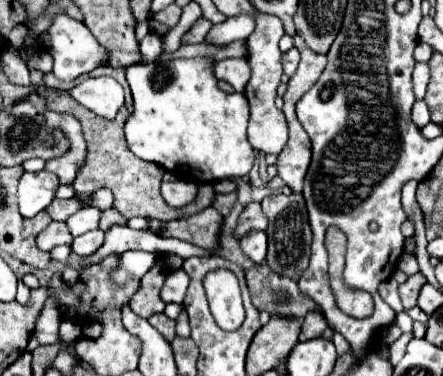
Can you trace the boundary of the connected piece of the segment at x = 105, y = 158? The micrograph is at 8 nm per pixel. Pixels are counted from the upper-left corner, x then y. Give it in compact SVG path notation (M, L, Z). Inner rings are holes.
M31 71L31 83L35 87L35 91L47 101L53 99L53 111L57 113L69 113L73 117L79 119L79 123L83 125L83 133L85 133L85 141L87 141L87 163L85 169L81 169L81 173L77 175L75 181L75 191L77 193L93 193L101 187L107 187L113 191L115 195L115 209L119 213L123 213L125 219L133 219L133 217L151 217L151 219L159 219L159 221L173 221L173 219L181 219L181 217L189 217L193 213L199 213L201 209L207 209L213 199L215 199L215 191L209 183L199 187L199 193L195 197L195 201L191 201L187 207L179 207L173 209L169 207L160 193L162 176L165 169L160 165L153 165L147 161L141 161L137 155L131 153L127 141L125 141L125 121L129 117L127 107L121 107L117 117L113 121L97 117L95 113L91 113L89 109L85 109L83 105L79 105L69 93L59 93L49 89L43 83L43 73L41 71Z

